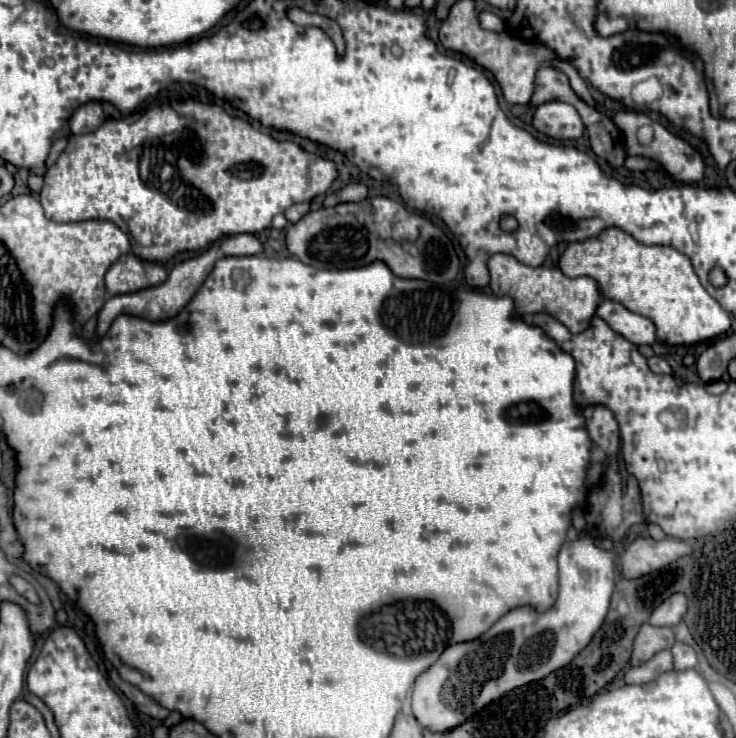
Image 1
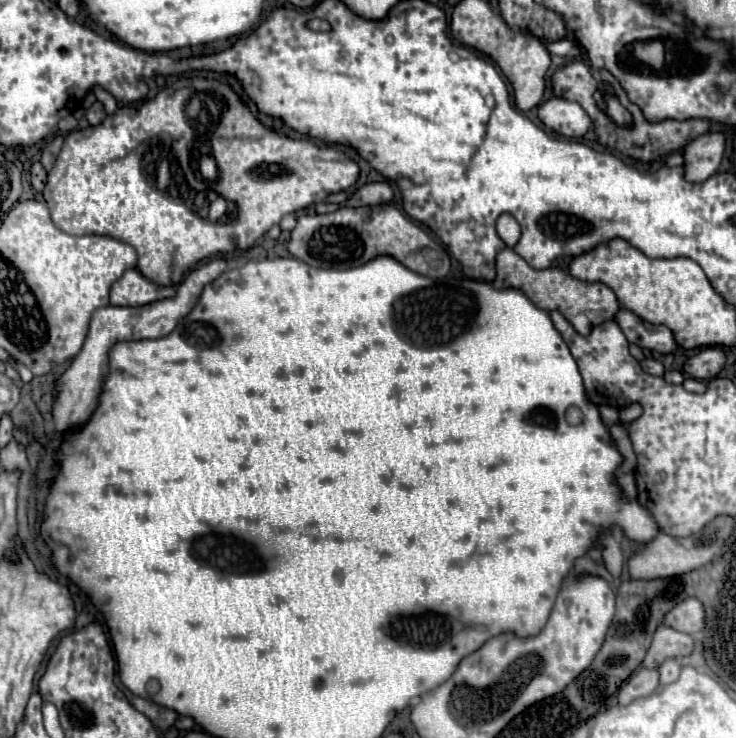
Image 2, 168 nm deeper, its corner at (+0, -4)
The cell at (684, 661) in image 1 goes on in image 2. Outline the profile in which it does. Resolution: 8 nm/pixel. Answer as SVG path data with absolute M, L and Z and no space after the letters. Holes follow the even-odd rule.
M668 659L668 661L664 661L660 667L658 667L658 673L660 673L660 683L662 685L668 685L668 683L672 683L672 681L676 681L678 679L678 675L680 675L680 663L676 661L676 659Z

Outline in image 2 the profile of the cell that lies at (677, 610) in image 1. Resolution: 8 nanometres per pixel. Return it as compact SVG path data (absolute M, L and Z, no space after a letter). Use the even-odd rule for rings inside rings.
M686 599L680 605L676 605L676 609L672 609L672 613L668 613L668 617L664 619L666 625L672 625L672 629L680 629L682 633L700 633L704 631L704 605L698 599ZM700 617L702 617L702 627L700 627Z

